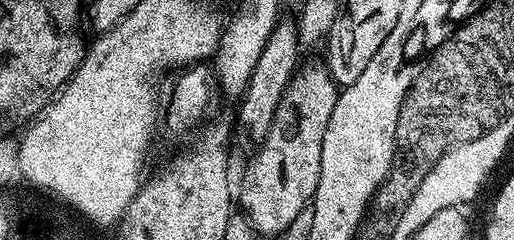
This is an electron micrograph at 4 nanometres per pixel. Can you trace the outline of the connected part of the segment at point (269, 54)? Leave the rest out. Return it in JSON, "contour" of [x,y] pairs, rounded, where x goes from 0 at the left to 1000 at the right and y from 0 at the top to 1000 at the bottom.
{"contour":[[[545,83],[529,150],[521,150],[521,183],[514,183],[514,217],[506,217],[506,250],[498,250],[498,283],[490,283],[482,367],[461,429],[463,479],[451,492],[451,592],[461,621],[465,608],[467,621],[479,625],[477,633],[500,625],[521,567],[521,533],[529,533],[537,450],[564,346],[564,321],[584,275],[578,117],[578,88]]]}

